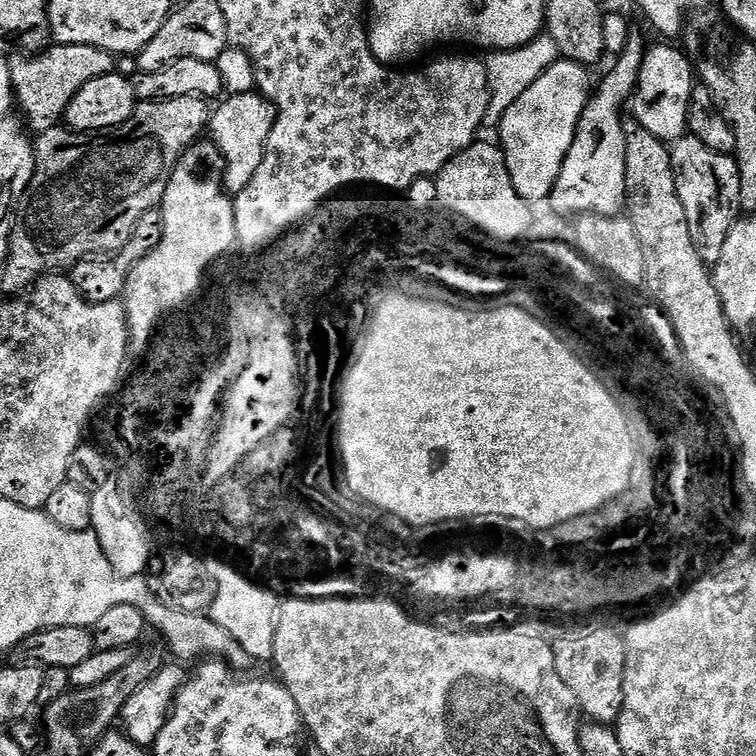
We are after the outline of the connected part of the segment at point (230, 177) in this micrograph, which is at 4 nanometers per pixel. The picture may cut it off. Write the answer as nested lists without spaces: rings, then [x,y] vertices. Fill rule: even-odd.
[[[256,90],[229,95],[217,104],[220,105],[217,108],[215,105],[210,116],[211,143],[224,156],[224,187],[235,194],[248,185],[258,166],[262,166],[264,147],[268,145],[270,130],[276,121],[276,108]]]

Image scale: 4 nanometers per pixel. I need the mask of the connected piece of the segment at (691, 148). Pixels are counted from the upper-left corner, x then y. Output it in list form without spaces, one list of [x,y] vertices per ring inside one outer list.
[[[691,134],[677,140],[670,149],[676,175],[678,202],[682,202],[682,206],[686,209],[694,246],[702,262],[714,266],[718,258],[722,258],[722,246],[726,246],[726,238],[730,238],[730,230],[736,224],[740,212],[736,157],[710,150]]]

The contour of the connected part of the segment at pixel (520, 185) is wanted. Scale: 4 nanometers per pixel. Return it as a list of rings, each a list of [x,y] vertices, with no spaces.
[[[559,59],[502,118],[498,129],[499,147],[506,158],[506,166],[510,170],[510,182],[514,182],[514,190],[529,205],[536,206],[539,200],[547,201],[558,182],[558,174],[562,170],[562,162],[574,142],[574,134],[578,122],[582,118],[582,110],[588,104],[590,84],[588,88],[589,69],[583,64],[575,64],[572,60]]]

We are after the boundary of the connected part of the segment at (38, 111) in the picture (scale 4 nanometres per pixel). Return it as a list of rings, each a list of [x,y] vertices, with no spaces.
[[[53,43],[32,55],[13,55],[10,63],[12,84],[16,87],[18,108],[26,121],[27,131],[39,134],[57,127],[64,119],[66,106],[70,106],[70,98],[74,98],[86,82],[94,82],[94,78],[113,72],[118,60],[112,53],[94,46]]]

